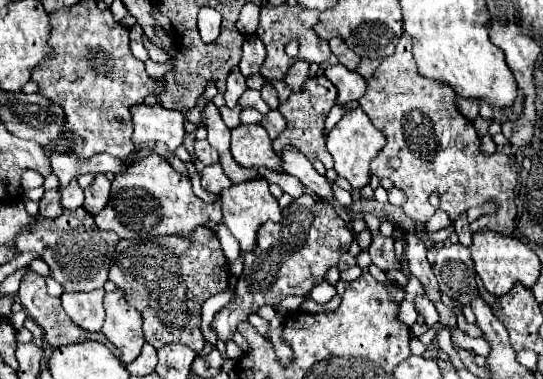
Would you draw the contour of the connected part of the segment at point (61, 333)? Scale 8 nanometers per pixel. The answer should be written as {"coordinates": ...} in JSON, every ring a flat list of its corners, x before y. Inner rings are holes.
{"coordinates":[[29,272,21,280,21,288,17,292,21,304,29,312,29,316,43,328,45,340,51,346,65,346,85,340,97,340,103,342,107,348,111,348,111,342,101,332,89,332,79,328,69,320,65,310,61,308,61,300,47,294,47,286,43,276]]}

